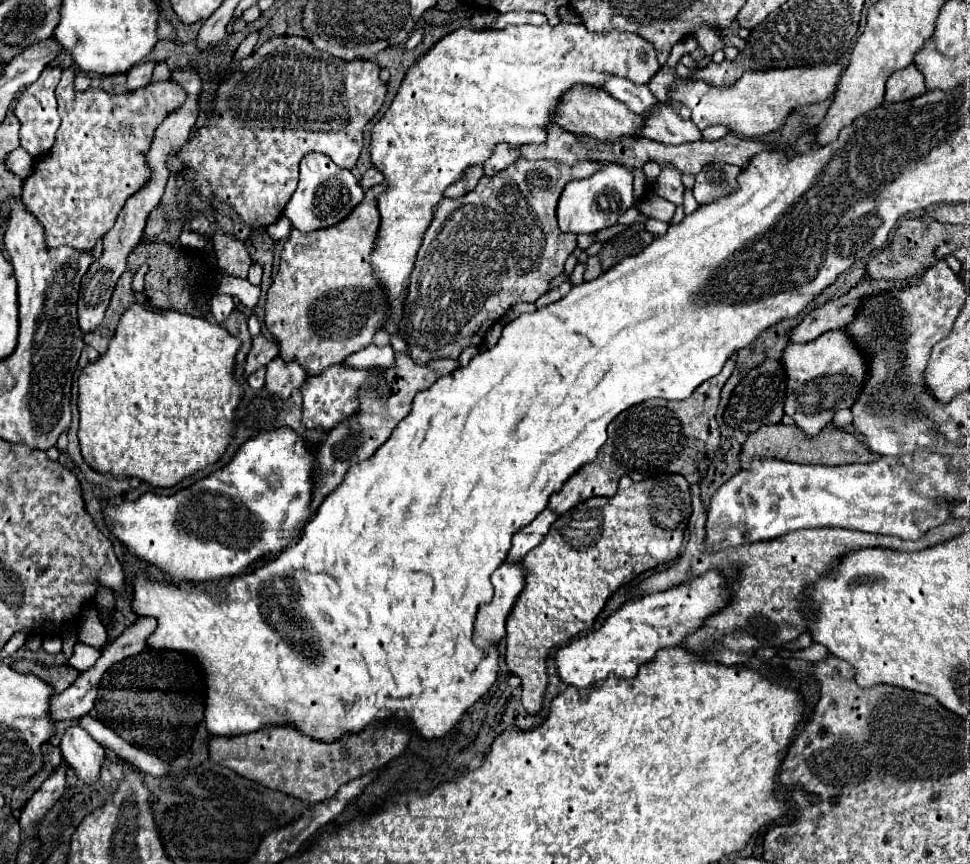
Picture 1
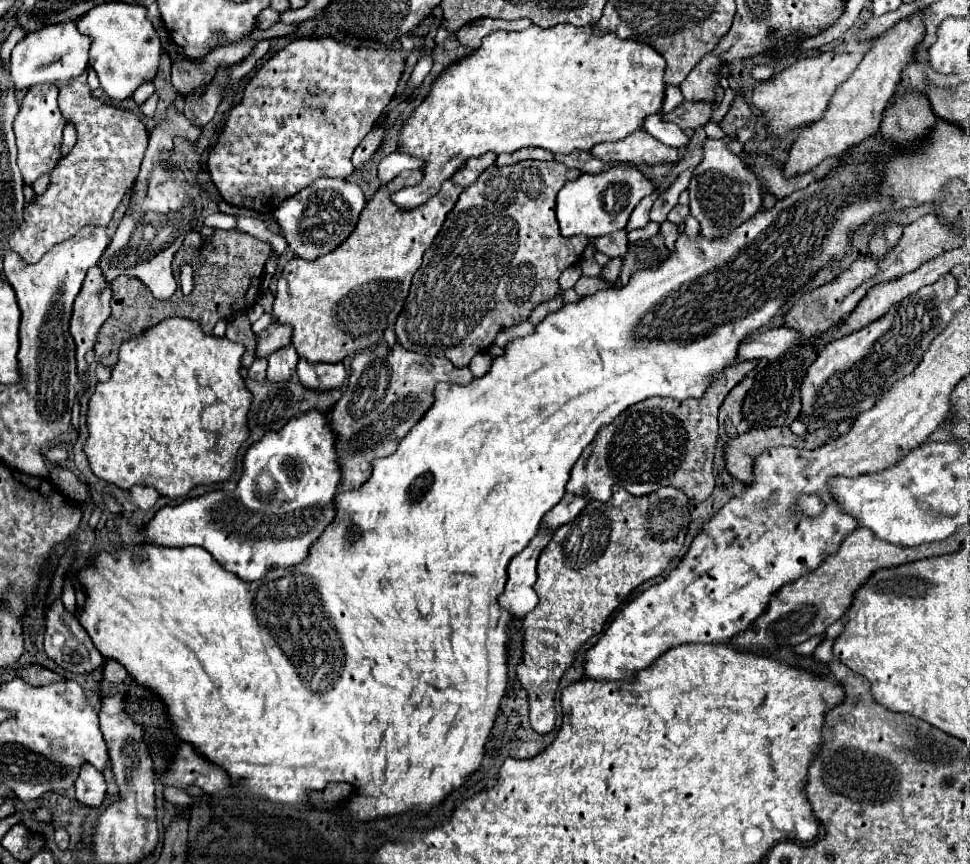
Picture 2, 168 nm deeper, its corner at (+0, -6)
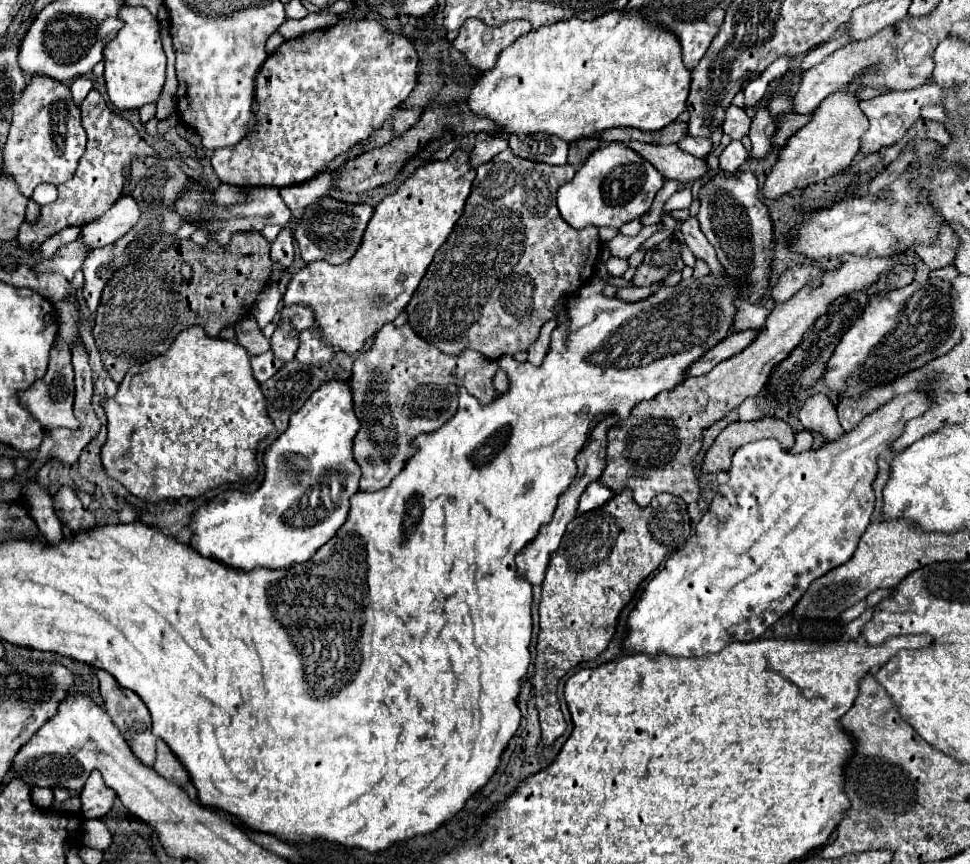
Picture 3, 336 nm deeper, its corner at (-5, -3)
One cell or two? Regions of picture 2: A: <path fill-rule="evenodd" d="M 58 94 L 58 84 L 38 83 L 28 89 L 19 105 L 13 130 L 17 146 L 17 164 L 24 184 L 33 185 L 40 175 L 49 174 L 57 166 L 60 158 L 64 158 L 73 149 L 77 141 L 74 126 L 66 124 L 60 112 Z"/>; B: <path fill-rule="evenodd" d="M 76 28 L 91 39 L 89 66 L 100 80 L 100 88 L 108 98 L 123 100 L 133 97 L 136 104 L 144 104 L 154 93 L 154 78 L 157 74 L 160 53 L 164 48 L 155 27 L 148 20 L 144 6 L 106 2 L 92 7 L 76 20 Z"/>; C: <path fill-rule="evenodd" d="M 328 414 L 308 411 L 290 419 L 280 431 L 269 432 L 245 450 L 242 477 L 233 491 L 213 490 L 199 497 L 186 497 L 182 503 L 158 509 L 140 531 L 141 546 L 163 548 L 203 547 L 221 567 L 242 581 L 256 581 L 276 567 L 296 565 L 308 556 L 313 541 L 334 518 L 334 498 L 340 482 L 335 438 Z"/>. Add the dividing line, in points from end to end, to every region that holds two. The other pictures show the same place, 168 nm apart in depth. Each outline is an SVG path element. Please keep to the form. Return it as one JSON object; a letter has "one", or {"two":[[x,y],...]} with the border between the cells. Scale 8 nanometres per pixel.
{"A":{"two":[[67,124],[62,130],[62,140],[60,143],[61,157]]},"B":{"two":[[153,80],[148,79],[142,82],[135,89],[132,94],[133,96]]},"C":"one"}

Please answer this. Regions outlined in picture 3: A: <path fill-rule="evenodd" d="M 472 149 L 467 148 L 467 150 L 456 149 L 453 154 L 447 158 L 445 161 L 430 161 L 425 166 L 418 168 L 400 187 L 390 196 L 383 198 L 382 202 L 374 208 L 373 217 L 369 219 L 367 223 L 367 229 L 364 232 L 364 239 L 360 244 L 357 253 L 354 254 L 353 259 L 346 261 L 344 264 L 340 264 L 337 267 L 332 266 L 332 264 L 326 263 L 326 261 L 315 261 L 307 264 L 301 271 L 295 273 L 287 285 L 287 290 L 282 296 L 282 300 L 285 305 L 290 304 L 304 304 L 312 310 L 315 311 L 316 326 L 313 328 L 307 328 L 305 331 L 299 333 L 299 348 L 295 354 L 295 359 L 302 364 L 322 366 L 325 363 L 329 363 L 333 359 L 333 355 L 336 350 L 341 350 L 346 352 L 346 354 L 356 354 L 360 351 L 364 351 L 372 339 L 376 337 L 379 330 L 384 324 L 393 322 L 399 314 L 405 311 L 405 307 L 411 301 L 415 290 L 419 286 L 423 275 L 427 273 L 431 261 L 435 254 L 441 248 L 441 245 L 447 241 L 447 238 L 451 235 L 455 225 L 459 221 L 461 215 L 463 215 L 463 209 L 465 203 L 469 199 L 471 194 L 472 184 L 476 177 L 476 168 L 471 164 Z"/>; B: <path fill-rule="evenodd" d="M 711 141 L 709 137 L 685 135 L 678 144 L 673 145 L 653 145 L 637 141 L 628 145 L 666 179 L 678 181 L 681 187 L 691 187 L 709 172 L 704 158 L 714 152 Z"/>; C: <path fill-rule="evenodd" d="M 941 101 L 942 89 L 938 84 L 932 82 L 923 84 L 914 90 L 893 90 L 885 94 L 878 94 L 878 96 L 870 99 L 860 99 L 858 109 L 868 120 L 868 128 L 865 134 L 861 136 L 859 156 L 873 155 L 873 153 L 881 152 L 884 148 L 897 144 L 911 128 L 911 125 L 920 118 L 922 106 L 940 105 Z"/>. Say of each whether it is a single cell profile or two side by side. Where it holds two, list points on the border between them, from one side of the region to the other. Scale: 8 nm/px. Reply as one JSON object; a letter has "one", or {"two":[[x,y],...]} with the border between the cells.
{"A":{"two":[[316,324],[321,330],[321,338],[336,349]]},"B":{"two":[[677,145],[697,158],[703,159]]},"C":"one"}

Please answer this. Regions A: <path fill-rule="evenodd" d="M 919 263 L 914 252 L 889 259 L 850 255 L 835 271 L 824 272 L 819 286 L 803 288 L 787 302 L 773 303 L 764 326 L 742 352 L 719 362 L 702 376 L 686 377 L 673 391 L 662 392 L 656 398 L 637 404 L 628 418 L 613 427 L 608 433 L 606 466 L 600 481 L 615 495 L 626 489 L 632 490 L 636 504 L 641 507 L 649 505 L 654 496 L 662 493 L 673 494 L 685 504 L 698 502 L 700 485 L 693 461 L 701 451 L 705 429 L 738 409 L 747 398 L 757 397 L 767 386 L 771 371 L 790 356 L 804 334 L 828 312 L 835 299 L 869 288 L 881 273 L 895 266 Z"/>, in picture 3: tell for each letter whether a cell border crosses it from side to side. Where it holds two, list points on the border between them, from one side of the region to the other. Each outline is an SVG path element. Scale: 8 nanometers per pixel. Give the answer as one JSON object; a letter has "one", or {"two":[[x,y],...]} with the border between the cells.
{"A":"one"}

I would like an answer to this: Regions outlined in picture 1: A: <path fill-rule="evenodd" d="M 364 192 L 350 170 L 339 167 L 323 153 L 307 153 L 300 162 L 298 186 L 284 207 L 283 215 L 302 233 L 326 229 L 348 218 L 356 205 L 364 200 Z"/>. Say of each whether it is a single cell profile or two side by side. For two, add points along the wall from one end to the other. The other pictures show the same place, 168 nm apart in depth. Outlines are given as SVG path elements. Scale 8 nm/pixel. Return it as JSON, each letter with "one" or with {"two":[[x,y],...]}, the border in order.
{"A":"one"}

